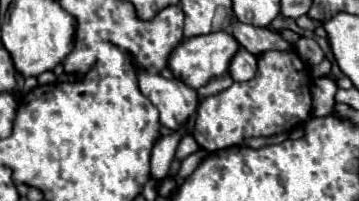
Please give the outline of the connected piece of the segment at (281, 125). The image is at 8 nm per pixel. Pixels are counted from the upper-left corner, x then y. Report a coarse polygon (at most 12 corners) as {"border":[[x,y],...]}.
{"border":[[295,51],[259,55],[257,77],[205,97],[205,151],[309,119],[311,75]]}

